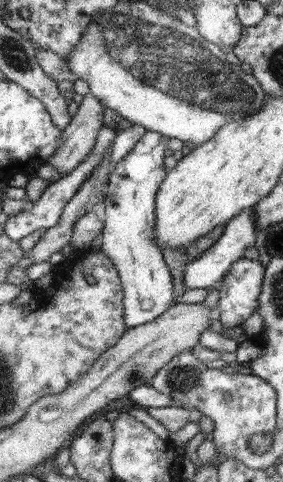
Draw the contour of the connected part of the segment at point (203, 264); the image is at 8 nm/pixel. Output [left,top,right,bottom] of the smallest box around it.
[183,207,258,289]

